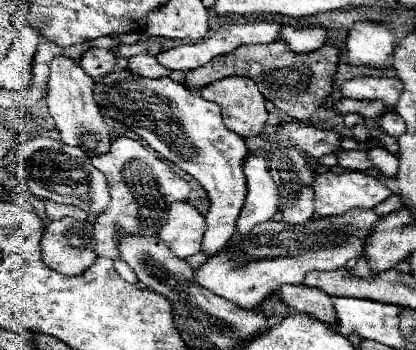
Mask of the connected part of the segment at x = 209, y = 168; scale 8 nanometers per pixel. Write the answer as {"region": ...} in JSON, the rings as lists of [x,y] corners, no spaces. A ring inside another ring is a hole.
{"region":[[[127,69],[103,75],[95,81],[93,93],[103,115],[133,129],[157,153],[193,175],[207,189],[211,207],[207,213],[203,251],[209,255],[221,251],[227,239],[235,233],[235,223],[247,195],[241,163],[245,155],[249,155],[249,149],[243,137],[223,125],[219,105],[201,99],[197,93],[191,93],[183,83],[173,81],[171,77],[147,79]]]}

